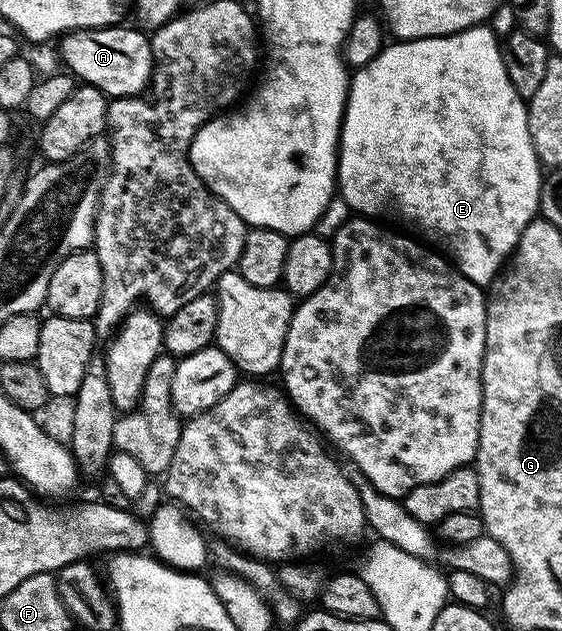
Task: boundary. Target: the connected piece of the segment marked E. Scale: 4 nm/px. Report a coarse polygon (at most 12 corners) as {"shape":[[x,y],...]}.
{"shape":[[489,24],[350,77],[337,192],[489,286],[540,209]]}

